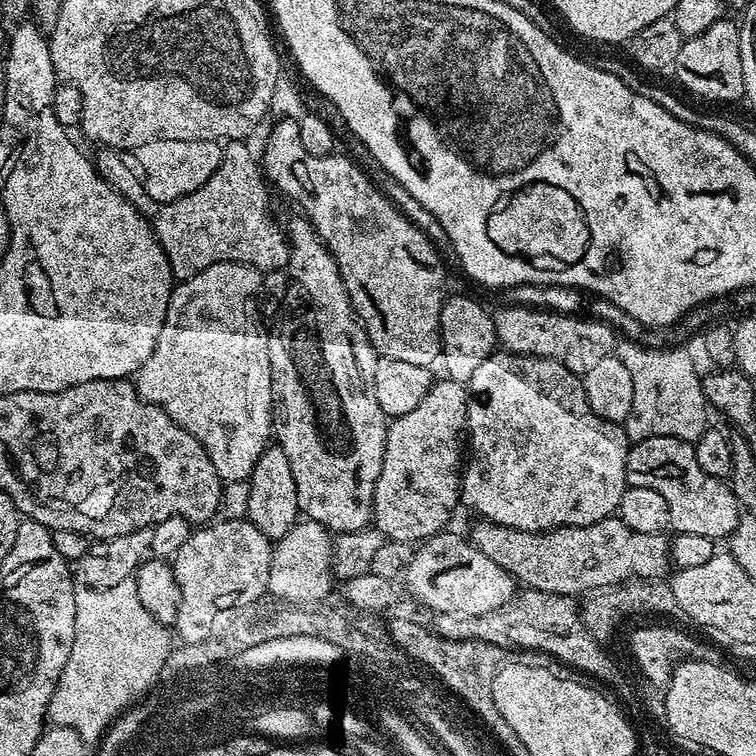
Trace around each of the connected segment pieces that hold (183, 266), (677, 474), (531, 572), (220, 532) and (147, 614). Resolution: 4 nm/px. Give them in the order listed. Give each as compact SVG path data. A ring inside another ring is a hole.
M234 140L223 145L224 149L224 157L222 158L222 162L218 166L218 170L214 170L214 174L210 174L210 178L206 178L206 182L202 182L202 186L198 186L198 190L194 190L190 194L186 194L182 198L178 198L177 200L171 200L170 202L166 202L163 204L162 202L158 202L157 200L152 200L150 198L150 194L146 194L146 190L144 189L143 183L138 179L137 173L133 171L131 167L126 163L125 157L121 155L119 151L115 148L106 148L101 147L99 149L100 152L97 156L94 156L94 163L96 166L96 173L99 174L103 180L105 180L118 194L122 194L128 199L129 202L132 203L133 206L136 207L142 215L144 215L148 220L148 225L152 227L152 233L155 234L157 242L162 246L162 250L166 254L166 258L170 262L170 270L172 271L173 277L177 281L181 280L189 280L194 274L198 274L202 270L206 270L210 266L214 266L215 264L221 264L222 262L234 262L235 264L245 264L246 266L250 266L251 268L256 269L257 272L263 274L266 272L273 272L274 270L278 270L279 268L287 269L288 267L288 237L286 235L285 229L283 227L280 228L276 225L276 220L274 217L268 213L268 192L270 193L269 185L266 183L266 177L264 175L264 169L262 167L261 161L258 159L257 153L256 156L254 153L248 149L249 145L245 143L243 140Z
M655 436L637 440L629 447L626 458L626 485L646 486L658 490L666 498L671 531L684 536L701 536L704 540L720 540L732 535L742 515L740 504L731 487L721 477L702 470L695 453L695 443L673 436Z
M615 515L590 526L551 528L549 532L514 530L480 520L470 533L474 547L486 554L486 558L498 562L498 566L523 587L573 598L580 598L583 592L592 594L609 589L633 578L637 581L663 581L669 575L666 537L659 532L638 534Z
M220 518L189 531L182 550L176 552L170 564L181 592L174 632L176 629L185 645L197 645L206 625L219 613L246 606L268 592L273 547L273 541L247 518Z
M129 579L118 584L110 586L109 589L98 589L87 586L77 587L76 590L76 613L74 614L74 646L70 650L70 658L64 667L64 673L56 692L52 695L52 701L48 707L47 719L58 728L73 728L76 733L86 742L99 741L101 737L112 727L113 721L125 711L130 696L130 678L152 678L157 677L164 669L164 664L168 660L170 645L168 646L169 629L152 616L150 610L139 600L138 590L136 589L135 579Z

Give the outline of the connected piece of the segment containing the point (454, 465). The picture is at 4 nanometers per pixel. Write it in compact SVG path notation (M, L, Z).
M440 378L433 383L432 389L426 394L426 398L422 398L422 402L418 402L418 406L414 406L414 410L410 410L407 414L391 417L388 433L386 434L386 454L382 458L382 474L378 474L376 485L374 486L374 502L372 503L372 524L385 539L396 540L400 543L417 543L436 536L437 533L445 531L449 527L448 519L452 516L456 504L461 503L460 486L462 483L462 463L460 464L460 435L465 435L468 426L468 390L465 385L454 382L447 378Z

